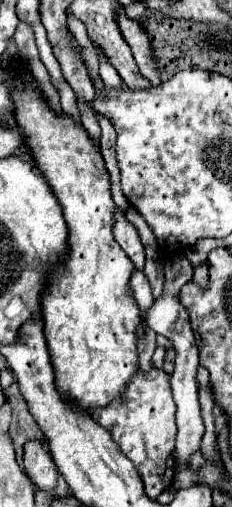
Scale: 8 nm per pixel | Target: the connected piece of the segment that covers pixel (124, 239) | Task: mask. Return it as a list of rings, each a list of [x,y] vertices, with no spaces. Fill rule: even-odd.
[[[120,208],[114,210],[114,238],[120,244],[120,248],[128,254],[128,258],[134,262],[138,270],[144,268],[144,246],[140,242],[138,230],[126,220],[124,212]]]

